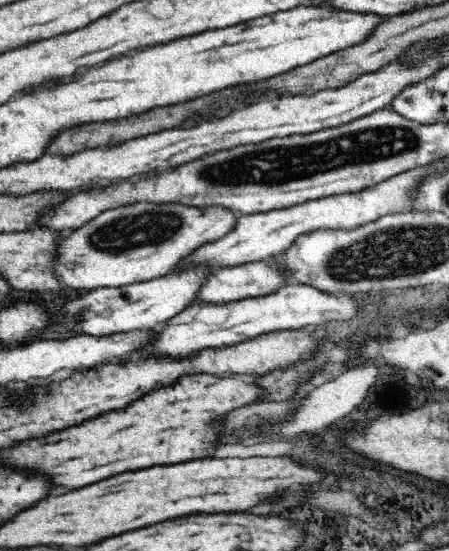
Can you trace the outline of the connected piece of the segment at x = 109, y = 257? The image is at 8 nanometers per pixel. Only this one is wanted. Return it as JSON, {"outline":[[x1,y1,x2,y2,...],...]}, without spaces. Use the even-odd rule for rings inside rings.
{"outline":[[138,201,138,203,126,203,126,205,120,205,120,207,114,207,103,211,97,218,94,218,92,222,86,223,86,226,80,227,77,230,73,230,69,236,66,236,60,243,59,256,55,259,55,272,57,278,65,283,66,286,73,287,74,289,91,289,95,290,103,287,122,287,130,285,131,283,140,283,142,280,151,280,154,278,161,278,176,267,186,256,189,256,193,251,196,251,199,247,206,244,217,242,231,233,238,223,239,213,232,211,227,207,221,205,212,205,210,207,188,207,182,205,182,203,150,203,149,201]]}

